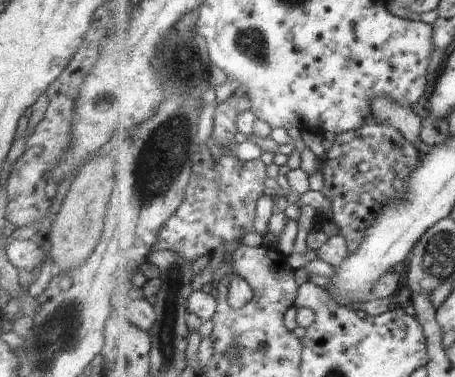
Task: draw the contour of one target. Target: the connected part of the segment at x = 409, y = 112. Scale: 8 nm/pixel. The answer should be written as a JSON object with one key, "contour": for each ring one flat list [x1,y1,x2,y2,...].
{"contour":[[390,97,375,99,373,109,376,122,391,124,401,130,402,134,405,134,405,137,414,144,420,142,425,117,422,110,416,111,414,107,402,106]]}

